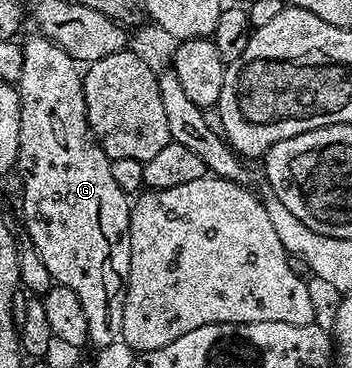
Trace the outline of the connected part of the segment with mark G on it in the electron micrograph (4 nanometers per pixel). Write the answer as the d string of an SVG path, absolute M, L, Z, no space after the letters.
M33 33L27 39L21 40L22 52L24 53L24 70L20 81L16 84L20 97L20 149L16 164L17 174L22 174L22 219L26 222L26 231L30 234L29 246L43 259L48 273L53 282L59 287L72 289L76 297L80 297L80 305L84 305L84 314L88 317L88 337L95 348L101 349L119 342L122 334L122 322L124 321L124 297L126 296L126 278L130 268L130 208L131 200L116 185L112 178L110 158L102 151L93 131L90 130L86 102L84 101L84 89L82 88L83 72L79 64L60 45L56 45L50 39L45 39L40 33Z

